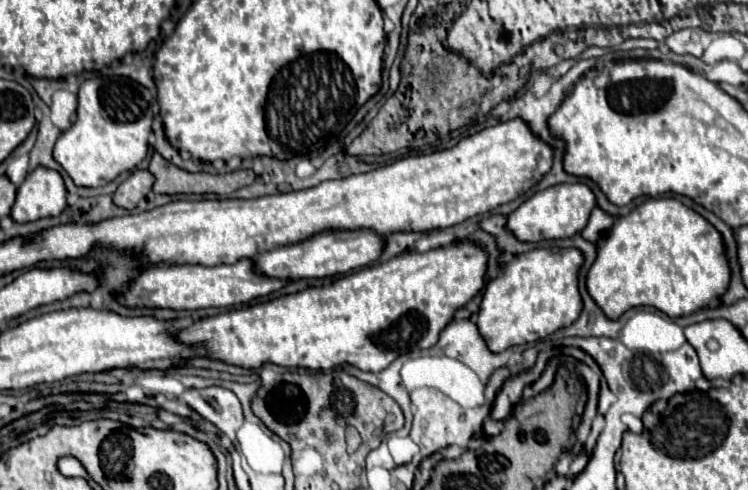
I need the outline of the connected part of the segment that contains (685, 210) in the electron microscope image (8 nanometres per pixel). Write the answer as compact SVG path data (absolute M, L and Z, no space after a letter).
M650 198L628 216L616 220L606 242L598 248L596 262L588 272L586 288L608 318L618 318L634 306L654 306L670 318L678 318L694 314L708 306L710 300L720 298L730 284L730 274L724 238L706 218L674 198Z

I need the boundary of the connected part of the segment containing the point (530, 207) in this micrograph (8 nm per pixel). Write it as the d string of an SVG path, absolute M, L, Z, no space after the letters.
M556 184L552 188L536 192L530 200L526 200L518 210L508 216L508 228L522 242L540 242L540 240L560 240L570 238L584 230L588 224L590 210L596 204L596 196L590 186L576 184Z

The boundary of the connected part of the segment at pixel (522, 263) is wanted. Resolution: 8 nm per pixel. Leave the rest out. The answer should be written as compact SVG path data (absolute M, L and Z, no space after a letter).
M536 248L526 254L520 254L514 262L510 262L508 268L504 268L502 274L486 286L484 300L476 316L480 334L486 338L490 350L502 352L508 346L536 342L556 332L558 328L570 326L584 308L582 296L578 290L578 274L582 264L584 264L584 254L578 248Z

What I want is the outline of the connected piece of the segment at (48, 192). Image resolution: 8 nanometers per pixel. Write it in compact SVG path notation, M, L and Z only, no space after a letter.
M38 166L20 184L12 218L16 222L32 222L36 218L56 216L66 208L66 186L56 170Z

